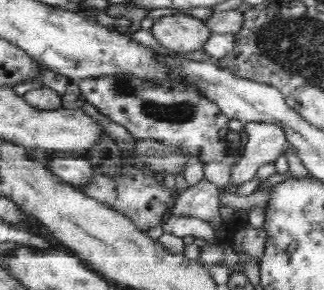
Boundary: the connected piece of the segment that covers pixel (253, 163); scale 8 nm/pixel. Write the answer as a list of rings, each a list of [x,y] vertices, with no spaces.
[[[268,122],[244,123],[242,153],[237,156],[229,184],[239,186],[254,180],[258,169],[282,156],[289,146],[282,127]]]

